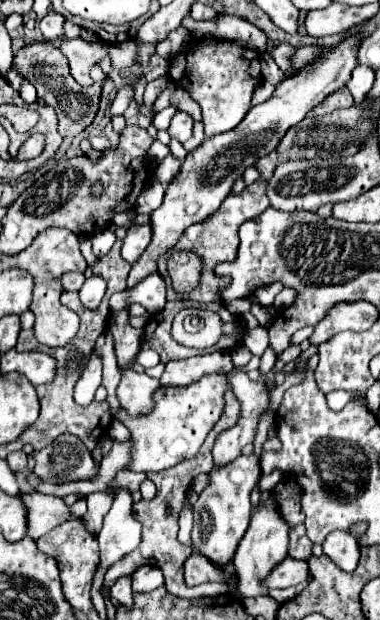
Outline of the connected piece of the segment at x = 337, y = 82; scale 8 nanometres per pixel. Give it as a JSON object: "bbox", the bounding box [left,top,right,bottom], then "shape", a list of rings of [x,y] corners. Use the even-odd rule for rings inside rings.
{"bbox":[127,35,361,287],"shape":[[[353,35],[343,39],[339,45],[329,47],[327,51],[323,51],[323,55],[317,57],[317,61],[285,77],[285,81],[277,85],[273,97],[261,105],[251,107],[245,119],[233,131],[205,139],[193,153],[187,155],[187,159],[181,165],[179,177],[165,191],[163,205],[151,213],[153,239],[145,249],[145,253],[141,255],[141,259],[133,263],[127,287],[135,287],[141,279],[155,273],[157,257],[167,253],[179,241],[179,237],[189,225],[201,223],[211,213],[215,213],[221,201],[231,193],[235,179],[239,179],[247,167],[251,167],[259,157],[269,155],[269,151],[277,147],[285,131],[297,125],[301,119],[305,119],[305,115],[313,107],[317,107],[329,93],[347,85],[347,81],[351,79],[351,71],[357,65],[359,43],[361,35]]]}

